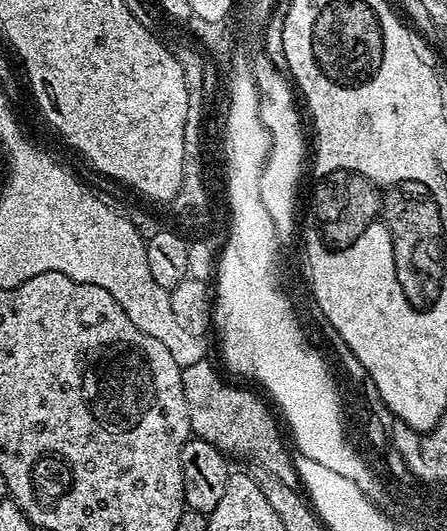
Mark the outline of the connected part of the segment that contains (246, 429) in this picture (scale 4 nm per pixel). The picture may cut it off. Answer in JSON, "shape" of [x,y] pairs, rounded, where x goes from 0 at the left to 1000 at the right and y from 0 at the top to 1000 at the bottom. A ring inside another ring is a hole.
{"shape":[[[468,674],[409,689],[407,736],[432,817],[479,840],[503,859],[564,868],[588,889],[613,895],[642,915],[669,915],[655,859],[626,823],[622,800],[597,763],[568,740],[501,721]]]}

